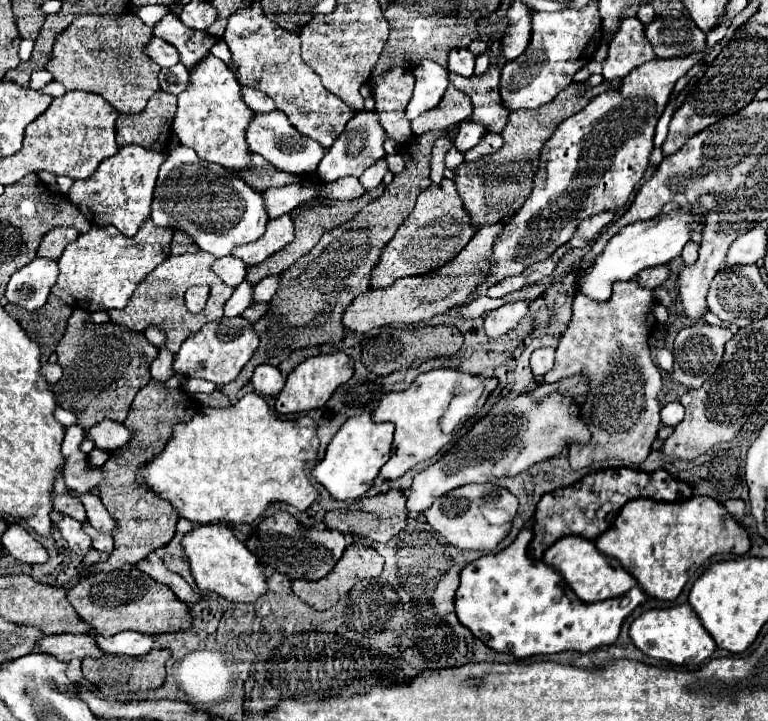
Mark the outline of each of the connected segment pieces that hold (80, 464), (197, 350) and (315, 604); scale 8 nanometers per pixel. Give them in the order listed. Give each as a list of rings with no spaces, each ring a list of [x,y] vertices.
[[[79,425],[65,427],[65,439],[61,443],[61,453],[65,457],[63,477],[65,485],[77,493],[89,493],[101,483],[101,469],[87,467],[87,455],[79,449],[85,431]]]
[[[241,315],[221,317],[217,321],[211,321],[209,325],[203,325],[201,331],[189,335],[183,341],[179,353],[175,355],[173,369],[183,373],[185,377],[201,377],[223,387],[239,375],[239,371],[253,357],[257,347],[259,347],[259,335],[253,329],[253,323],[249,323]]]
[[[355,541],[353,545],[349,545],[349,547],[345,549],[341,561],[335,565],[335,569],[333,569],[329,575],[325,575],[321,581],[311,581],[311,583],[309,583],[309,581],[303,581],[303,579],[297,579],[297,581],[293,581],[293,593],[295,593],[303,603],[311,605],[313,609],[325,611],[325,609],[333,607],[343,595],[347,595],[347,593],[353,589],[355,583],[359,583],[359,581],[363,581],[363,579],[379,577],[381,571],[383,571],[383,557],[381,557],[375,549],[365,547],[365,545],[361,545],[361,543]]]

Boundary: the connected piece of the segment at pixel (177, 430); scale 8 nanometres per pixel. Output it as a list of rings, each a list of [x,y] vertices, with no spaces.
[[[247,393],[231,407],[203,407],[189,423],[177,423],[173,427],[173,435],[165,443],[165,449],[139,469],[137,479],[141,483],[145,481],[145,485],[161,499],[167,499],[179,511],[179,517],[193,523],[253,523],[273,501],[285,501],[295,505],[299,511],[305,511],[317,499],[317,491],[305,475],[305,463],[315,459],[319,449],[315,431],[317,423],[313,419],[279,419],[269,411],[269,405],[261,395]]]

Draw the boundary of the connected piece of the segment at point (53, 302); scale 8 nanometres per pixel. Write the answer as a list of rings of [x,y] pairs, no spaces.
[[[49,295],[47,305],[41,309],[29,313],[17,305],[5,305],[5,311],[11,313],[19,325],[25,329],[25,333],[39,345],[41,349],[41,361],[45,363],[49,355],[55,351],[59,339],[65,333],[67,319],[73,313],[69,305],[65,305],[61,299]]]

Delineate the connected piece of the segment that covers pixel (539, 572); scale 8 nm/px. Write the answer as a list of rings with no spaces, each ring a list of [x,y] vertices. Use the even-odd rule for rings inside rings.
[[[523,529],[507,549],[495,555],[479,557],[461,571],[461,583],[455,593],[455,613],[459,617],[459,623],[465,625],[479,641],[487,643],[493,651],[509,653],[519,659],[563,651],[589,653],[597,647],[613,645],[619,637],[623,619],[629,615],[629,607],[621,607],[619,597],[599,603],[581,603],[569,589],[565,591],[561,587],[561,577],[555,569],[547,567],[543,561],[533,561],[527,557],[531,539],[533,533],[529,529]]]

